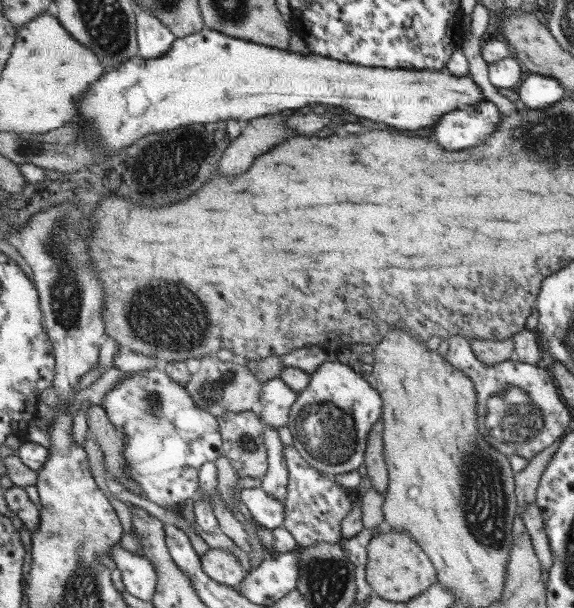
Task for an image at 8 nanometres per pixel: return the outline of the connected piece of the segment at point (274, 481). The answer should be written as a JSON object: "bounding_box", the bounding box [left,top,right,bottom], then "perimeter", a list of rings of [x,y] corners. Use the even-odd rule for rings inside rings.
{"bounding_box":[262,422,290,505],"perimeter":[[[267,422],[265,426],[265,445],[268,448],[269,469],[268,474],[262,479],[263,488],[272,498],[281,501],[285,505],[287,501],[290,471],[283,447],[283,439],[279,435],[279,429]]]}

